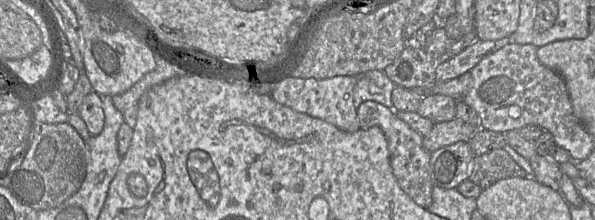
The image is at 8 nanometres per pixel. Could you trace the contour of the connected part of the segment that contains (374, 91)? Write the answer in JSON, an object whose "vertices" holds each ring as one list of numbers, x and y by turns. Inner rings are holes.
{"vertices":[[370,70,356,76,358,76,358,79,353,92,356,109,365,101,375,101,388,107,395,115,399,112,391,99,392,91,396,85,384,71]]}

